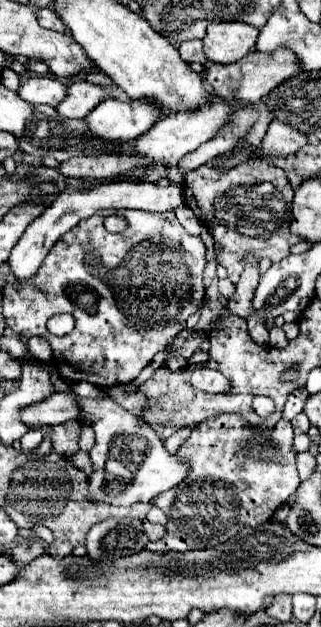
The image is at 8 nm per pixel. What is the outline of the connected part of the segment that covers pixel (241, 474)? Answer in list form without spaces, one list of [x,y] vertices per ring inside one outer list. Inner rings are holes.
[[[231,414],[201,422],[191,430],[191,436],[177,450],[177,456],[189,466],[189,474],[179,486],[153,498],[153,504],[167,516],[167,536],[149,542],[147,550],[201,550],[229,540],[243,526],[259,526],[271,520],[275,510],[289,500],[301,482],[295,466],[295,434],[291,422],[281,418],[275,424],[273,438],[281,453],[275,462],[251,462],[244,455],[243,450],[252,436],[249,423],[243,417]]]

